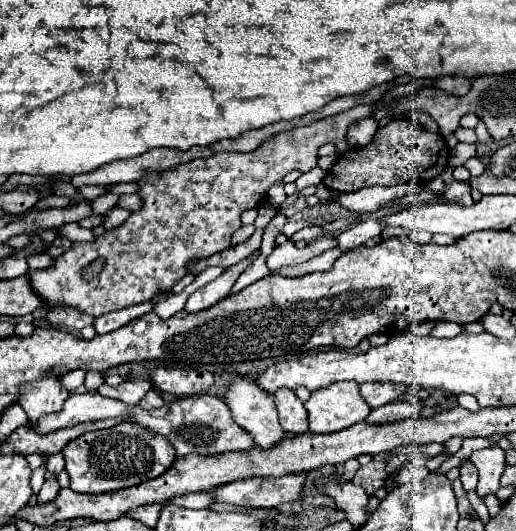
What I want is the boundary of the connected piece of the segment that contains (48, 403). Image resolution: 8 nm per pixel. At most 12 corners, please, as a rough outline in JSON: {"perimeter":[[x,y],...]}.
{"perimeter":[[47,373],[19,387],[29,421],[57,413],[69,391]]}

